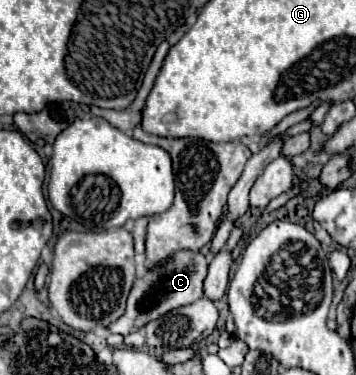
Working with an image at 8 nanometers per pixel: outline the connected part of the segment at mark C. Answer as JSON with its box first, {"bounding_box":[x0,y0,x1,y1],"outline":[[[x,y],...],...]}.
{"bounding_box":[108,249,208,335],"outline":[[[182,249],[178,253],[174,253],[172,257],[168,257],[166,261],[158,263],[154,269],[144,271],[136,281],[134,287],[128,295],[128,303],[126,303],[126,311],[124,315],[108,325],[110,333],[120,333],[120,335],[128,335],[132,331],[138,331],[142,327],[146,327],[150,321],[158,319],[160,315],[178,309],[182,305],[194,303],[198,301],[204,293],[202,293],[202,283],[206,279],[206,269],[208,269],[208,259],[206,255],[202,255],[200,251],[188,251]]]}

